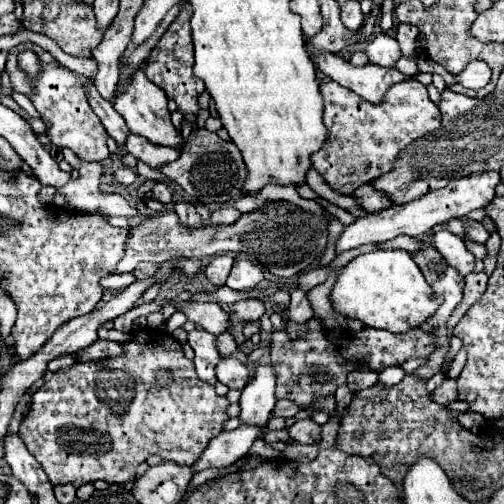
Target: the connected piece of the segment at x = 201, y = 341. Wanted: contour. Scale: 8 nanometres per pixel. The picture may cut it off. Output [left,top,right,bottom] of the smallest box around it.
[187,330,219,384]

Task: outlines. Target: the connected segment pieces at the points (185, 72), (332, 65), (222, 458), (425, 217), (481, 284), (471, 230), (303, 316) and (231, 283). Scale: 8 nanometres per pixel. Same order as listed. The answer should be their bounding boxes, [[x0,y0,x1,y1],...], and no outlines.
[[145,2,205,124],[317,54,405,104],[195,424,265,470],[335,172,499,256],[449,272,487,332],[461,218,489,244],[287,288,309,322],[227,258,263,290]]

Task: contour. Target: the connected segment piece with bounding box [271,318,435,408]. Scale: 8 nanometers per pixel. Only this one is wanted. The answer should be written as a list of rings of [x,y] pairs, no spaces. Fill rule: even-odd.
[[[317,318],[309,320],[309,334],[299,340],[289,340],[287,334],[275,334],[271,344],[271,364],[275,364],[277,376],[277,398],[299,400],[303,408],[307,408],[313,398],[335,394],[335,388],[345,384],[345,376],[357,368],[371,368],[383,370],[387,366],[401,366],[411,356],[429,358],[433,336],[423,332],[421,328],[413,328],[411,332],[393,336],[391,332],[363,328],[359,334],[345,340],[341,336],[327,336],[325,328],[319,324]]]

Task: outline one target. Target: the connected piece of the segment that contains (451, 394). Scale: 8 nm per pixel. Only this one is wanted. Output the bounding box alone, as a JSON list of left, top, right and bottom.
[431,378,457,406]

